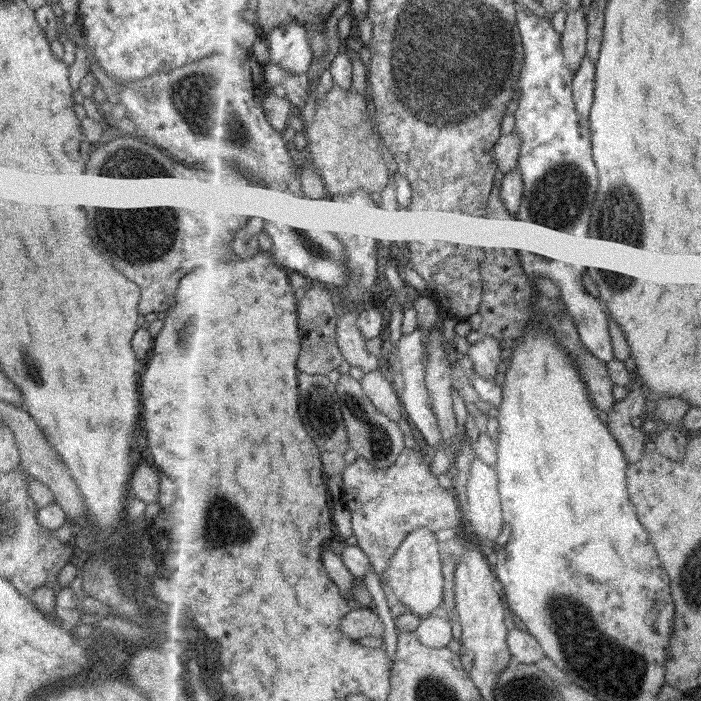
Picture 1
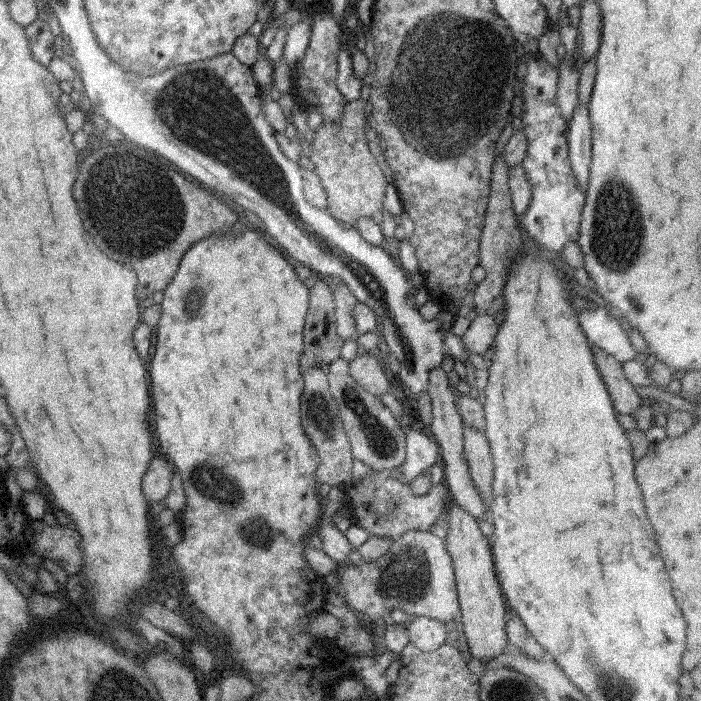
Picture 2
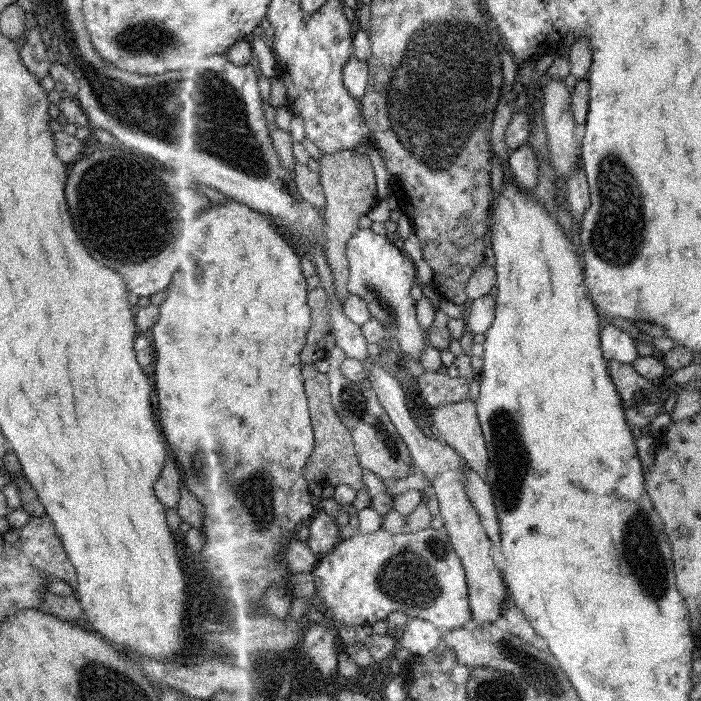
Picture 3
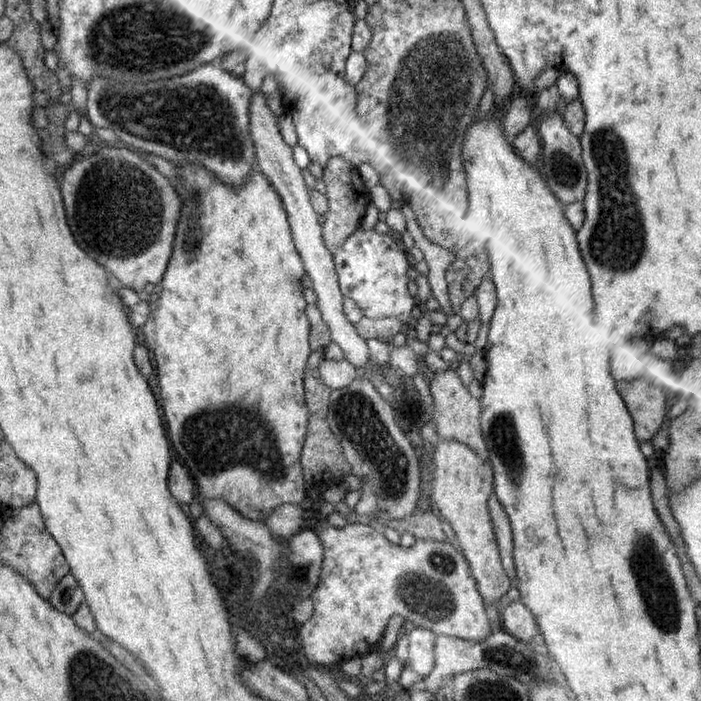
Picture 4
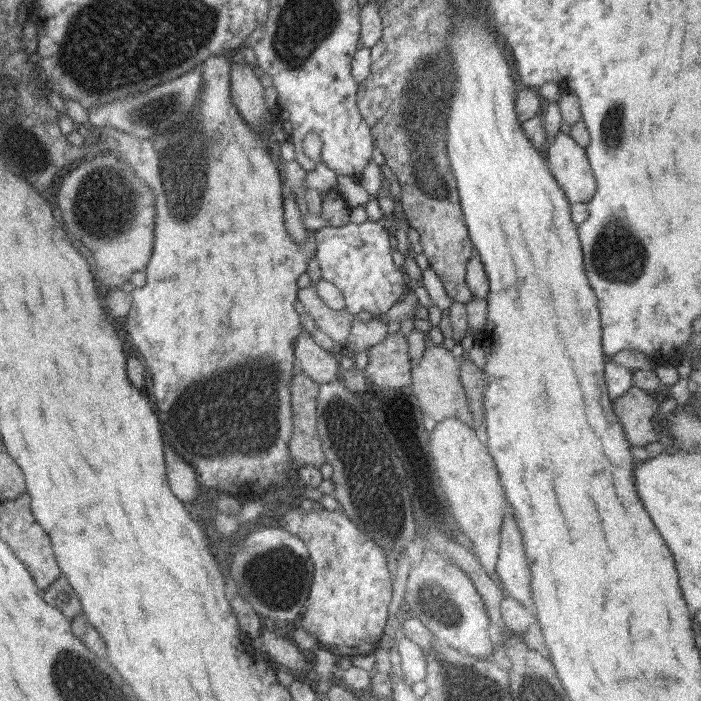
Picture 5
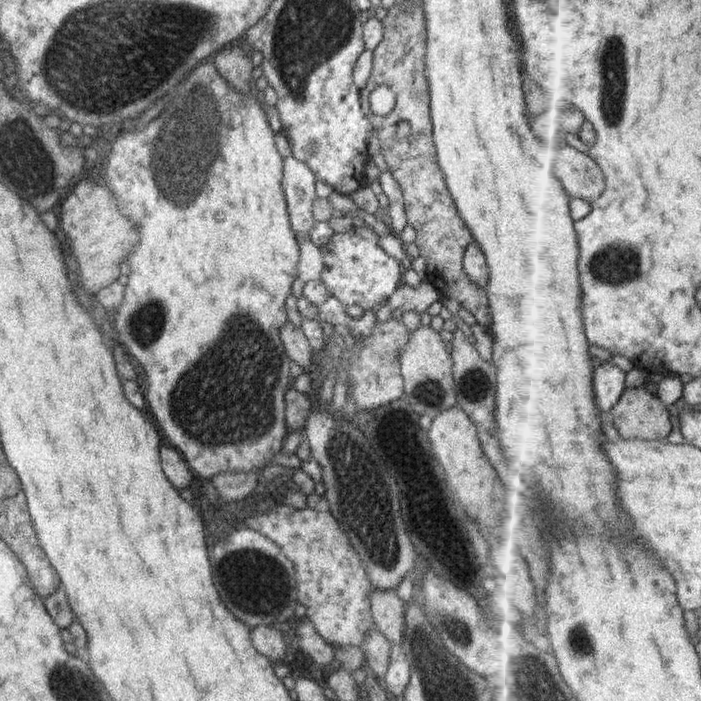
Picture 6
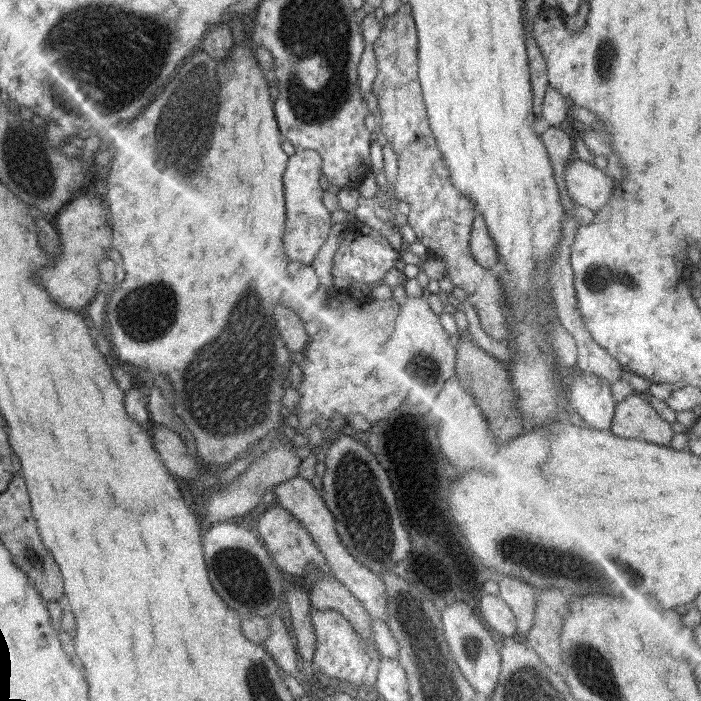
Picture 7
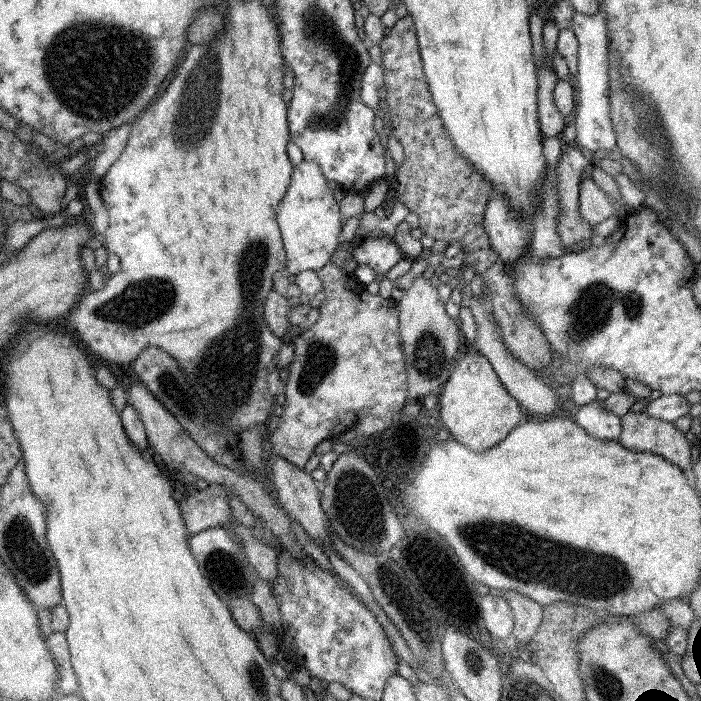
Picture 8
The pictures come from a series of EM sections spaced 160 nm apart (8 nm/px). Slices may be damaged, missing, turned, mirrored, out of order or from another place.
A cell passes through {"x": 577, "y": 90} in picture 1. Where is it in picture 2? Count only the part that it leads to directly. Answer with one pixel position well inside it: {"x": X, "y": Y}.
{"x": 579, "y": 126}

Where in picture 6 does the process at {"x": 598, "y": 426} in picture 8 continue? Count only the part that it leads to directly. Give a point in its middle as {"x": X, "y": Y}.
{"x": 609, "y": 384}

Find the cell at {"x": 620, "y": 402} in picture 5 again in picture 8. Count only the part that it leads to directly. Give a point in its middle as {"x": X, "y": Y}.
{"x": 640, "y": 431}

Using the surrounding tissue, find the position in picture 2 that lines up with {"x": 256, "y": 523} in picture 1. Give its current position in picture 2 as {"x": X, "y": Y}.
{"x": 256, "y": 524}

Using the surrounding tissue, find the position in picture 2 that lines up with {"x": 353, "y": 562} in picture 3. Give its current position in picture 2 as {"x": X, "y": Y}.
{"x": 353, "y": 566}

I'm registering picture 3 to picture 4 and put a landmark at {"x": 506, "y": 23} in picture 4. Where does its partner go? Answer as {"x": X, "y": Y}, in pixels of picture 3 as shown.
{"x": 509, "y": 21}

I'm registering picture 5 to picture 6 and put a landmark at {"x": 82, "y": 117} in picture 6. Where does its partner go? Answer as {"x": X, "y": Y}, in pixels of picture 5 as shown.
{"x": 82, "y": 113}

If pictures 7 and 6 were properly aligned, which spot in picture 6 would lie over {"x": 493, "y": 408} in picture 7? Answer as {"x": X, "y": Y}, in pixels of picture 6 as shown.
{"x": 496, "y": 415}

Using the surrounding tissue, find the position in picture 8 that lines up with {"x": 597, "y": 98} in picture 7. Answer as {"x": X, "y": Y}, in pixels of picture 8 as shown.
{"x": 600, "y": 101}

